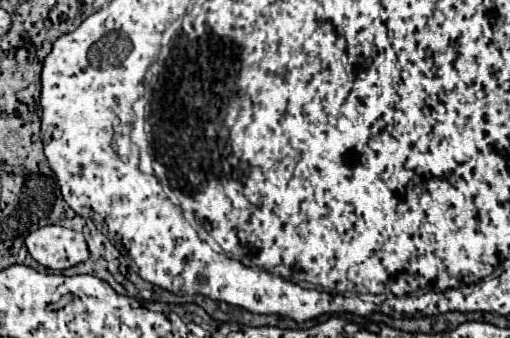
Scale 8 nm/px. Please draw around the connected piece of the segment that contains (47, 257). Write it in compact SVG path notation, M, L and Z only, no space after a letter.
M47 225L25 239L29 255L43 267L61 271L89 259L85 237L77 231Z

